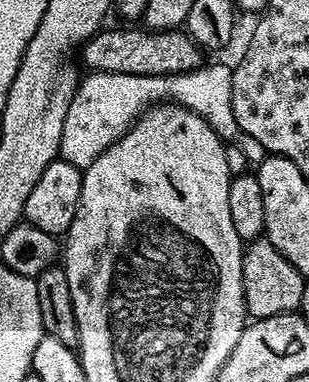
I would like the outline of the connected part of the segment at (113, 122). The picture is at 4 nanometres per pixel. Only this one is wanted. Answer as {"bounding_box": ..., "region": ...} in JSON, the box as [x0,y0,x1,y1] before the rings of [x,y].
{"bounding_box":[60,64,241,168],"region":[[[210,64],[198,67],[192,72],[179,72],[169,76],[135,76],[89,71],[88,77],[79,81],[72,99],[72,109],[66,114],[60,156],[76,168],[89,168],[94,158],[98,158],[98,154],[102,154],[118,137],[128,132],[145,108],[161,102],[180,104],[184,108],[194,110],[199,116],[206,118],[206,122],[210,122],[210,126],[221,140],[235,141],[241,131],[234,118],[233,69],[224,64]]]}

